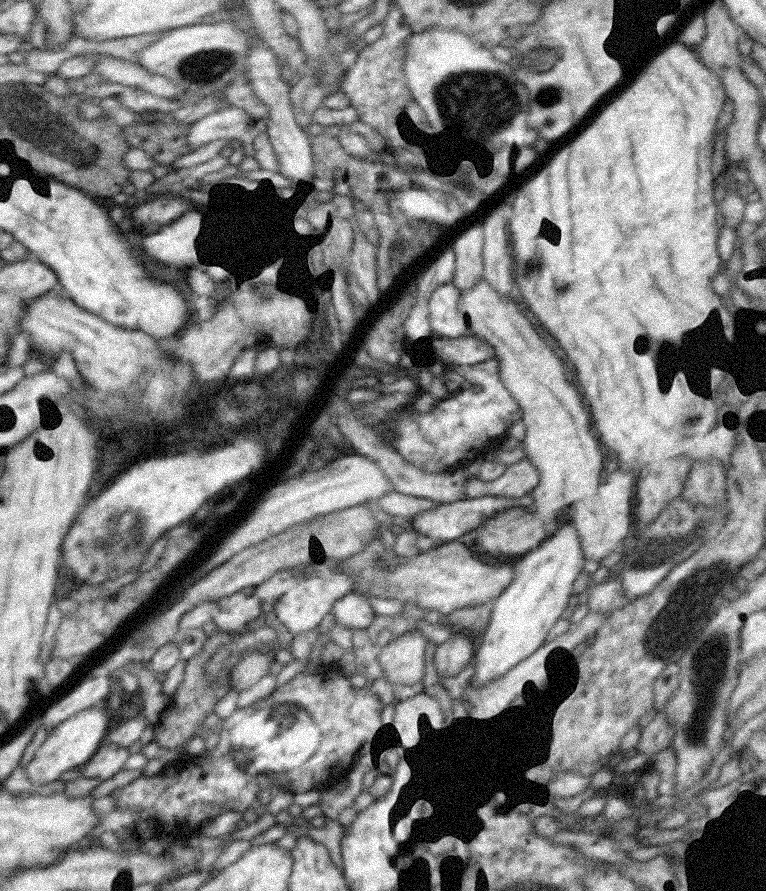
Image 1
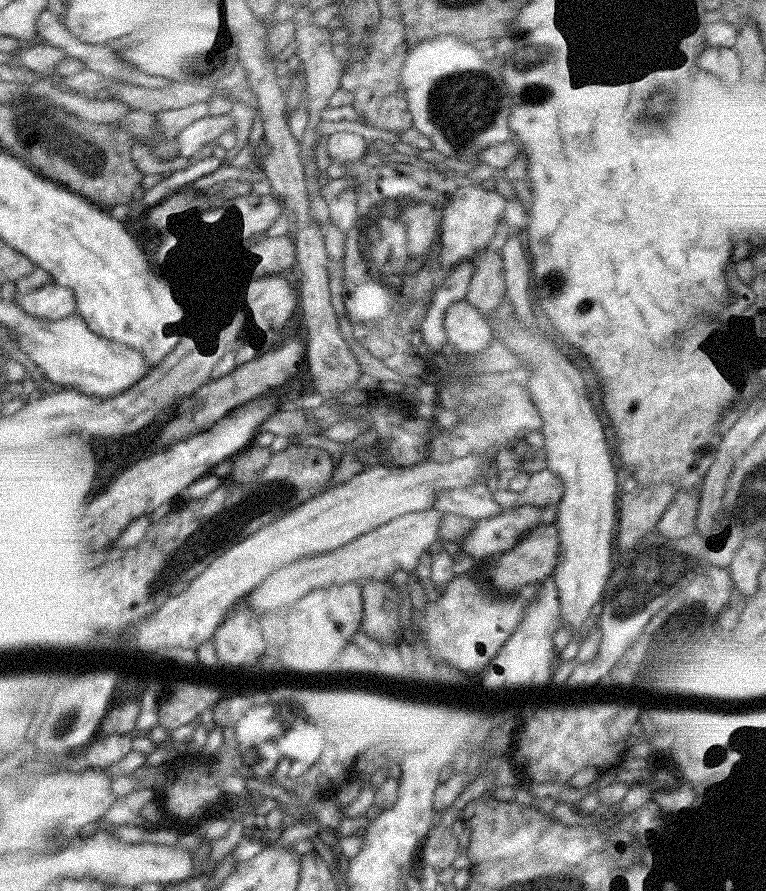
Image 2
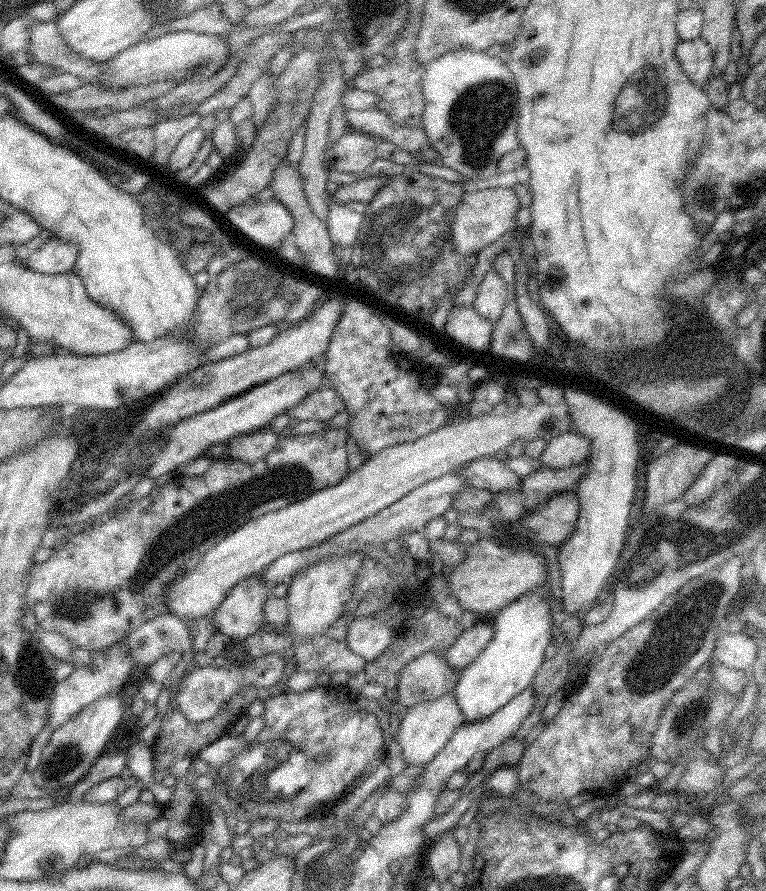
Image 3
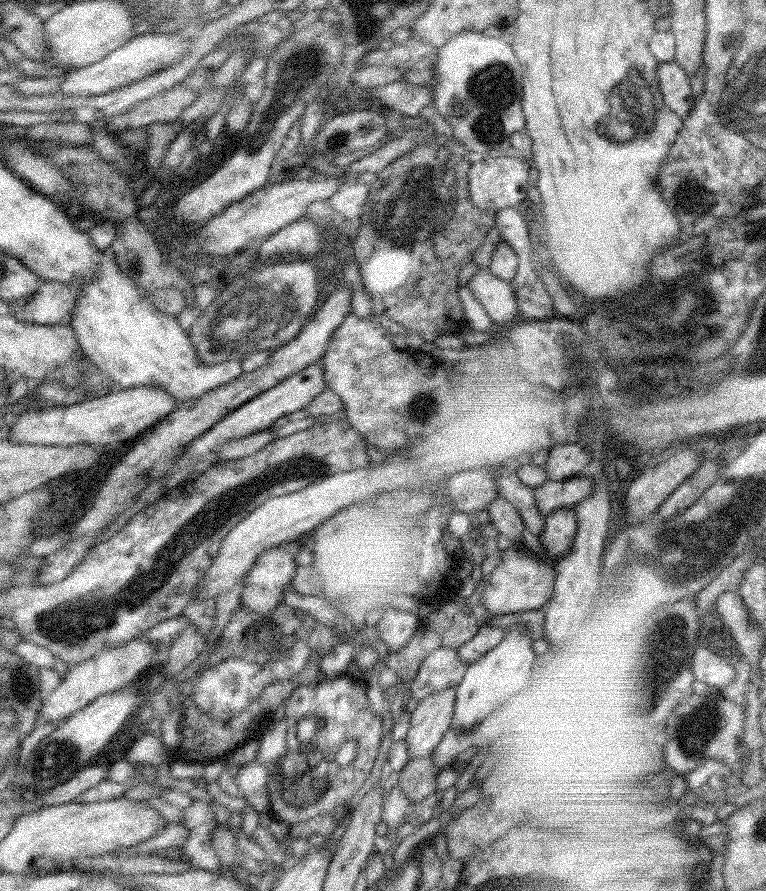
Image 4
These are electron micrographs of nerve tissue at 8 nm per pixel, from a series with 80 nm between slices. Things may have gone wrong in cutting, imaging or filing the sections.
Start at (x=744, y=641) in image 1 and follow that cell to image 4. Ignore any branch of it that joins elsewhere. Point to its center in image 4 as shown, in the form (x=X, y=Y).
(x=711, y=669)

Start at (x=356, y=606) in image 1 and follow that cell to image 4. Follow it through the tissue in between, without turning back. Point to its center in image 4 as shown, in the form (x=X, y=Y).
(x=397, y=628)

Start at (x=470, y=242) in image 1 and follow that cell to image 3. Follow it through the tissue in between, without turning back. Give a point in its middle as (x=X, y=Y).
(x=492, y=294)

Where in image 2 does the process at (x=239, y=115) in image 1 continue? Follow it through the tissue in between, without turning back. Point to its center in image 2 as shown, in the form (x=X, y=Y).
(x=206, y=131)

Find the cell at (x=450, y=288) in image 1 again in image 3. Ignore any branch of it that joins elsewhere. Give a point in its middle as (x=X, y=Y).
(x=473, y=334)

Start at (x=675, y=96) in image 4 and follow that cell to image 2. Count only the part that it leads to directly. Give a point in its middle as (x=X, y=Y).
(x=722, y=62)

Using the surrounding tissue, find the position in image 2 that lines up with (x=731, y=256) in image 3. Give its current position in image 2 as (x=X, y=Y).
(x=739, y=258)

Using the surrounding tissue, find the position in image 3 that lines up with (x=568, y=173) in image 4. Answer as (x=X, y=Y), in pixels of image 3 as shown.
(x=568, y=190)

